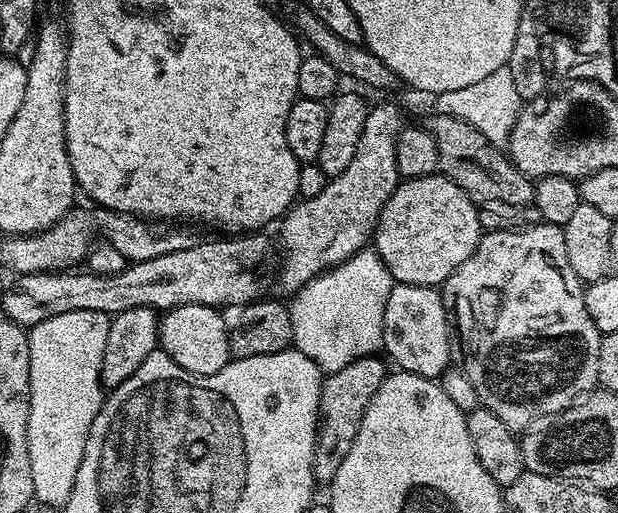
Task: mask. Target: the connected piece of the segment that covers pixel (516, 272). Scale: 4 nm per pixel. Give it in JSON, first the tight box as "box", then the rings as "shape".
{"box":[441,221,601,433],"shape":[[[536,221],[532,227],[523,227],[520,231],[491,231],[480,235],[477,249],[468,259],[459,266],[456,271],[441,285],[443,304],[447,310],[447,320],[451,326],[451,350],[457,360],[458,370],[473,381],[473,389],[477,389],[477,397],[480,404],[488,407],[509,429],[516,433],[523,433],[532,426],[531,423],[538,415],[543,417],[554,417],[560,411],[570,407],[580,397],[596,390],[599,383],[599,341],[601,333],[589,317],[589,309],[585,305],[583,292],[585,284],[583,280],[573,273],[573,265],[569,265],[569,257],[565,254],[565,237],[562,226],[555,226],[544,221]]]}

